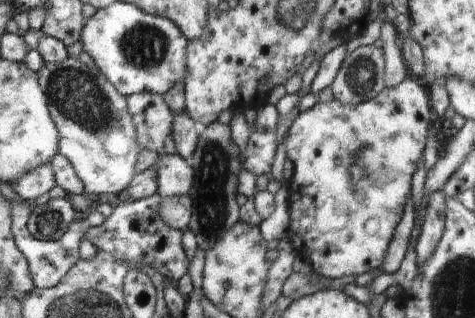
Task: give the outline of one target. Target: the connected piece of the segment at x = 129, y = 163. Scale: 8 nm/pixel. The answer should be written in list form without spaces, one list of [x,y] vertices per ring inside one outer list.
[[[71,56],[58,63],[44,63],[37,74],[39,86],[47,99],[47,108],[60,136],[58,152],[73,165],[84,184],[84,195],[96,199],[101,194],[117,194],[125,190],[137,173],[134,166],[141,150],[126,107],[127,97],[119,94],[103,74],[91,72],[83,62]]]

